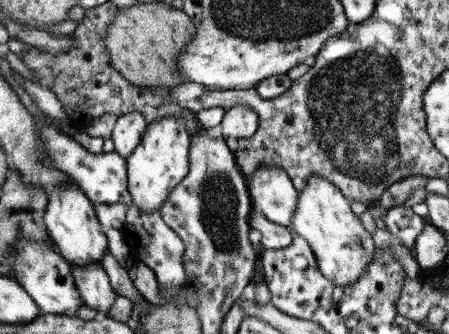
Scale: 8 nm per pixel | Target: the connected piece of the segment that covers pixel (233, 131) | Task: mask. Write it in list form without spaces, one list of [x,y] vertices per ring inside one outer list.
[[[235,105],[226,110],[226,117],[221,123],[225,139],[251,138],[257,132],[259,119],[257,113],[245,105]]]

